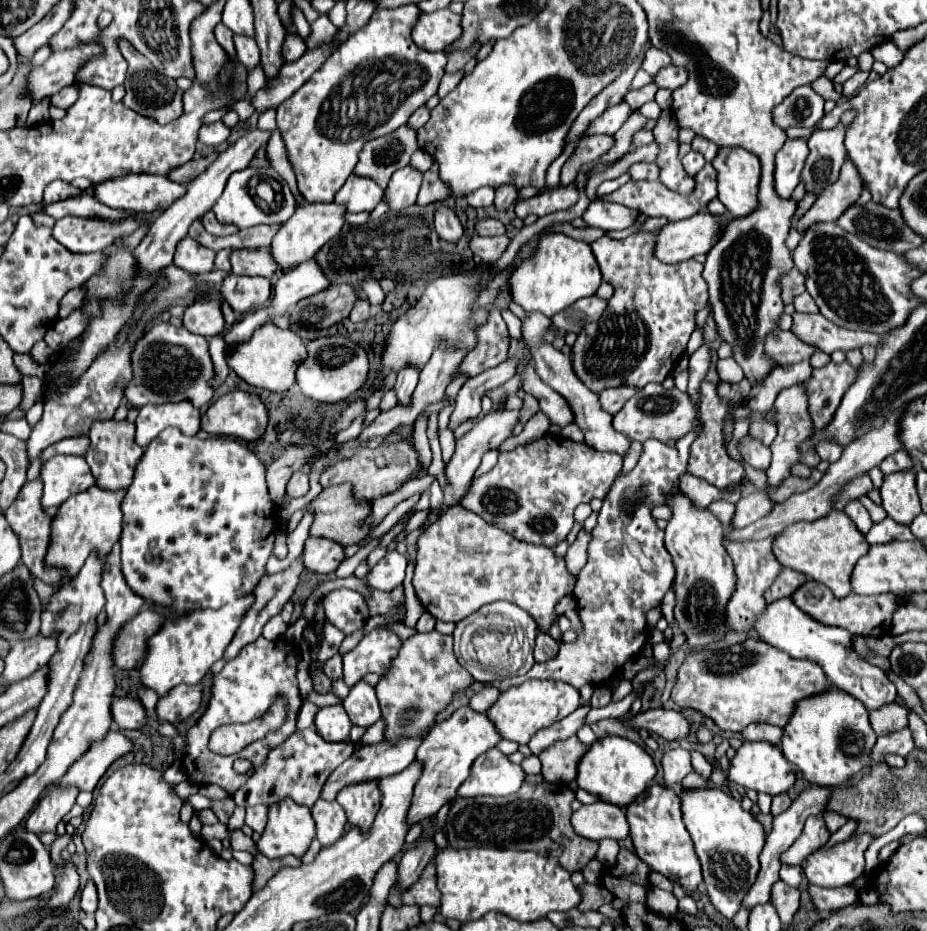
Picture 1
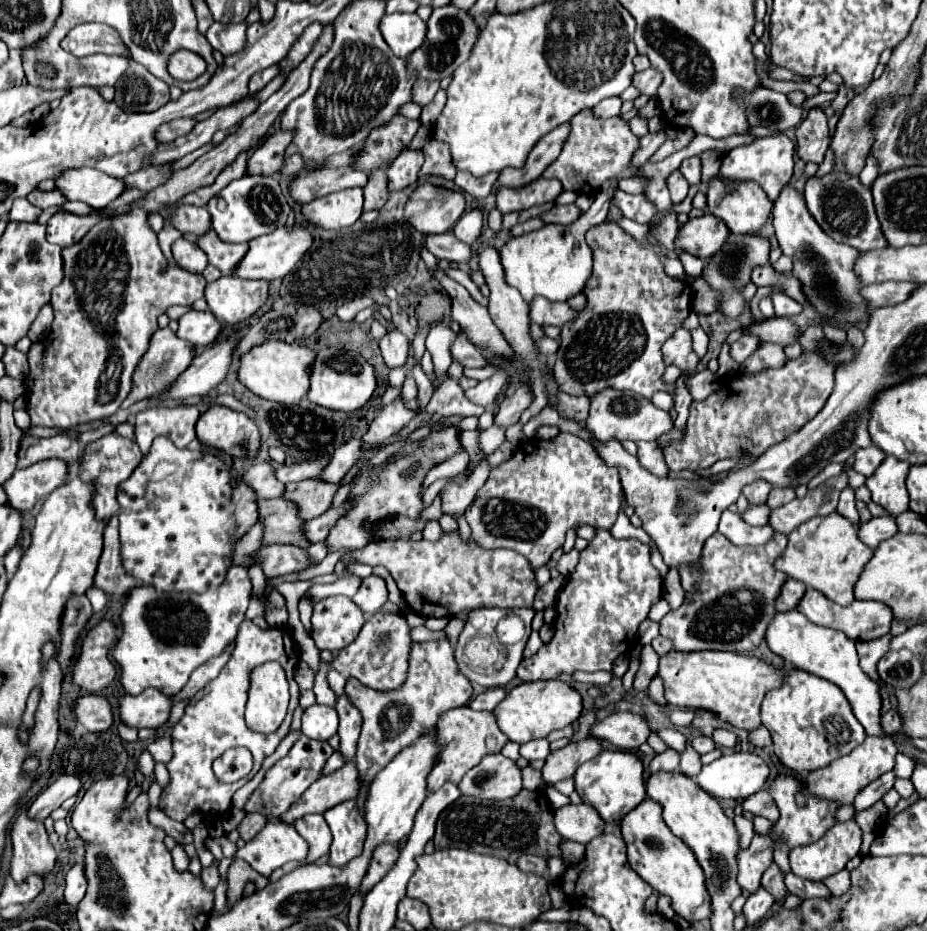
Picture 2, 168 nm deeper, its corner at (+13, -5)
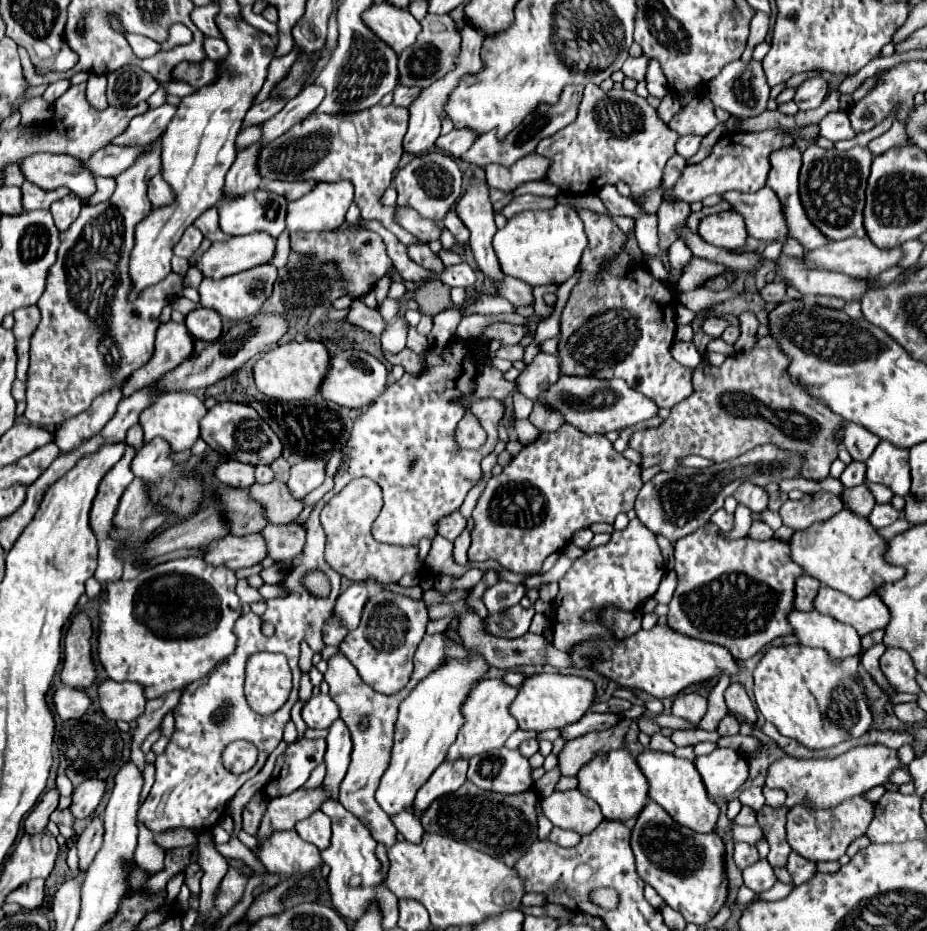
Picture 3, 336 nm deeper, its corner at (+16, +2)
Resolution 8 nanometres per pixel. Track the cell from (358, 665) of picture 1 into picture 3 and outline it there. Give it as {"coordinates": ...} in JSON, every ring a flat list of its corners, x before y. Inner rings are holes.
{"coordinates":[[378,591,364,607,360,627,350,631,340,643,340,651,358,669,360,677,378,693,396,693,404,687,412,675,412,657,426,633,428,605,424,599,412,599,396,591]]}

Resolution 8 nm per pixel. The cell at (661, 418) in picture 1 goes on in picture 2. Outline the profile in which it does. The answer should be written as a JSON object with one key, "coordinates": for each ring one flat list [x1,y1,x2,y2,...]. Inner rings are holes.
{"coordinates":[[609,388,591,398,591,410,589,410,589,418,585,420,585,426,599,440,619,438,619,440,633,440,633,442,639,440,651,442,657,440,661,434,673,430,673,418,669,412,655,408,655,404,649,398,643,398,629,390]]}

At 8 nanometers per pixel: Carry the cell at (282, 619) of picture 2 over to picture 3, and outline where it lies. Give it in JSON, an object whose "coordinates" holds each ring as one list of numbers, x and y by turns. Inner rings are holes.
{"coordinates":[[240,579,240,581,238,581,238,585,236,585,236,595,240,597,242,603,248,603,248,605,254,603,254,601,262,601,258,589,250,587,250,585,246,583,246,579]]}

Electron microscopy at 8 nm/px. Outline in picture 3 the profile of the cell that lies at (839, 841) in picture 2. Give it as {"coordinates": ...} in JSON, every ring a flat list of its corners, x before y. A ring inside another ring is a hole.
{"coordinates":[[856,795,852,799,844,799,840,807,832,807,828,811,808,811,808,807,792,807,786,821,788,843,790,847,800,853,804,859,814,863,818,861,838,861,848,845,866,833,874,815,874,803,864,799,864,795]]}

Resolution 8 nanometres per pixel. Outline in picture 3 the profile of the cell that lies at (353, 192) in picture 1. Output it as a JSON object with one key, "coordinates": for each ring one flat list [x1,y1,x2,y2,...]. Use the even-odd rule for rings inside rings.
{"coordinates":[[334,181,334,183,316,183,312,191,304,197,288,203,286,225,288,231,334,231,344,225,344,215,354,199,354,187,350,181]]}

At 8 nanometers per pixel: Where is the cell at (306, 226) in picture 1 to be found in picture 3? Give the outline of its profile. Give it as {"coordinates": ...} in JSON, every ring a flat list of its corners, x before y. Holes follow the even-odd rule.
{"coordinates":[[268,233,232,237,224,243,212,243,212,247,194,261,194,267,200,269,204,277,224,279,260,263,268,263,274,255,274,247,276,243]]}

